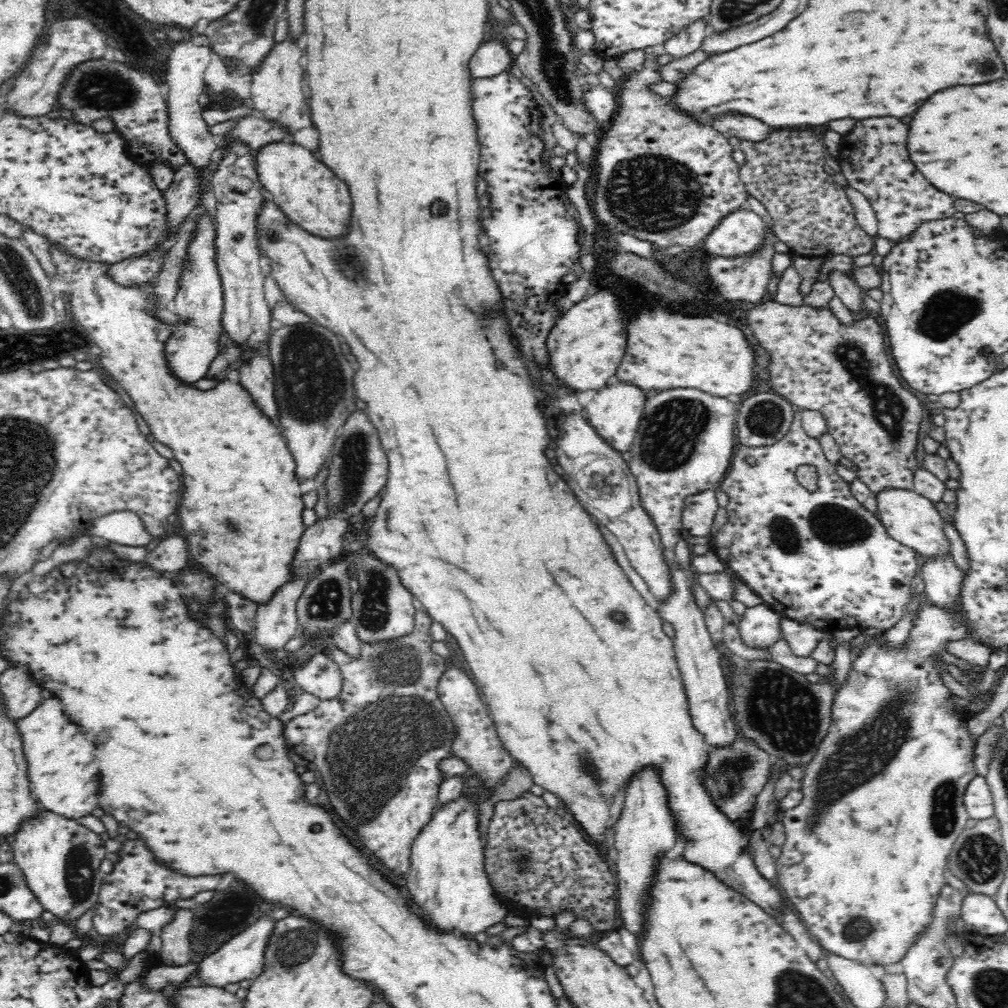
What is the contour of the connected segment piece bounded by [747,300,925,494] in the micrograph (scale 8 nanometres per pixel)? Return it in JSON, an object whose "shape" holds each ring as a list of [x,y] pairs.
{"shape":[[[763,300],[760,304],[755,304],[753,307],[748,312],[747,324],[752,332],[754,332],[757,342],[770,355],[770,364],[768,366],[770,380],[767,383],[771,388],[771,392],[776,392],[778,395],[788,399],[788,402],[791,402],[797,410],[819,412],[826,423],[827,431],[836,439],[844,462],[848,464],[853,462],[856,464],[858,479],[862,479],[866,483],[866,486],[874,491],[874,494],[882,487],[912,489],[914,473],[918,470],[916,446],[918,446],[918,434],[920,434],[920,424],[922,424],[922,418],[924,418],[925,408],[922,407],[922,402],[918,400],[918,396],[912,394],[908,388],[904,388],[902,380],[896,376],[894,364],[892,364],[892,355],[890,355],[888,346],[886,346],[887,334],[884,332],[884,326],[878,322],[878,318],[872,316],[872,314],[864,314],[858,320],[854,320],[852,324],[844,323],[829,306],[826,306],[826,308],[814,308],[814,306],[808,306],[808,304],[789,306],[776,300]]]}

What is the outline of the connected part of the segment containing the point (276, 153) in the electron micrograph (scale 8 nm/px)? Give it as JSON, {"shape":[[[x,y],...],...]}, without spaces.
{"shape":[[[288,140],[272,142],[255,158],[261,186],[272,193],[272,200],[302,230],[330,243],[351,234],[353,204],[349,188],[311,150]]]}

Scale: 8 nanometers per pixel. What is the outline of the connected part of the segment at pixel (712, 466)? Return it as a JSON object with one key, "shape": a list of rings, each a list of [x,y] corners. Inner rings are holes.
{"shape":[[[697,388],[662,389],[655,396],[647,398],[639,427],[628,450],[631,454],[628,463],[636,477],[642,505],[654,521],[666,553],[672,553],[676,543],[687,535],[682,523],[686,498],[706,489],[718,490],[724,474],[729,471],[732,454],[735,454],[733,444],[737,411],[737,404]]]}

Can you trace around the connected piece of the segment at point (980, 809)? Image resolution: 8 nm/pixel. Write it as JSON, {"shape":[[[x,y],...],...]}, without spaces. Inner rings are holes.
{"shape":[[[976,776],[970,782],[965,793],[964,804],[969,818],[974,818],[976,821],[995,816],[993,795],[984,776]]]}

